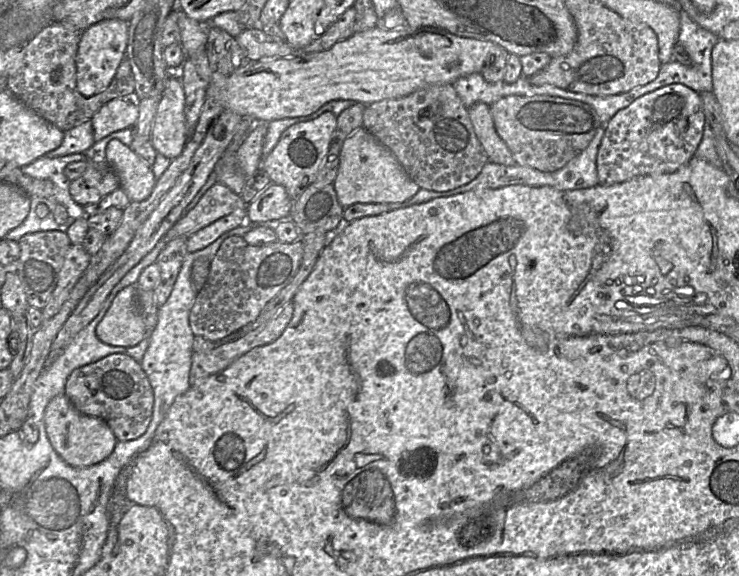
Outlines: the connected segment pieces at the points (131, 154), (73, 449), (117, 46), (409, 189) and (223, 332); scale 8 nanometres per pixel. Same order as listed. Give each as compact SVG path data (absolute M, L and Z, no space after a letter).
M117 139L111 140L105 160L116 172L120 188L130 201L143 201L150 196L157 180L151 167L130 147Z
M65 394L50 400L45 409L44 421L52 447L67 464L73 467L98 464L112 453L118 442L103 419L80 413Z
M121 19L102 20L81 32L76 55L76 86L83 96L95 95L110 84L125 58L127 33L128 21Z
M363 126L344 140L333 186L338 202L343 208L355 203L404 202L412 198L420 189L395 156Z
M230 236L220 245L210 264L204 287L197 293L189 313L189 325L194 336L216 342L253 322L264 306L275 297L297 273L303 257L303 243L298 239L291 243L278 240L266 246L249 245L241 236Z

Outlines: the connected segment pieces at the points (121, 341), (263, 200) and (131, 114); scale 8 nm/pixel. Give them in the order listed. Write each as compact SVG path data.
M137 284L128 285L114 297L96 328L96 335L103 343L130 347L148 337L147 328L136 305L137 287Z
M270 183L248 203L245 209L246 220L264 223L290 219L291 207L292 199L285 188L279 184Z
M115 98L104 104L90 119L94 141L100 141L118 130L132 128L139 110L134 98Z

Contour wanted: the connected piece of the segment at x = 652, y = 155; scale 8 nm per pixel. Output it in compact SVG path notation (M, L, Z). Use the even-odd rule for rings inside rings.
M670 84L637 98L603 125L604 136L596 159L599 184L611 185L639 176L672 173L678 170L695 157L694 153L701 142L705 124L700 94L683 84Z

